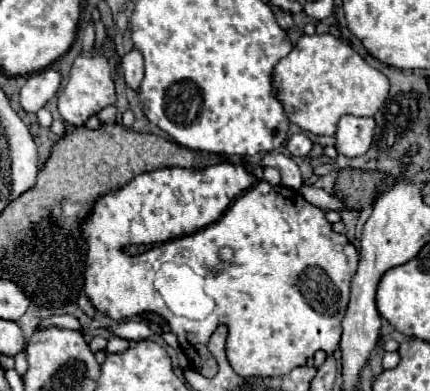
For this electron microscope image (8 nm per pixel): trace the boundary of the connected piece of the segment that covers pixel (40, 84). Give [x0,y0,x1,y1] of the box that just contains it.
[19,68,61,112]

